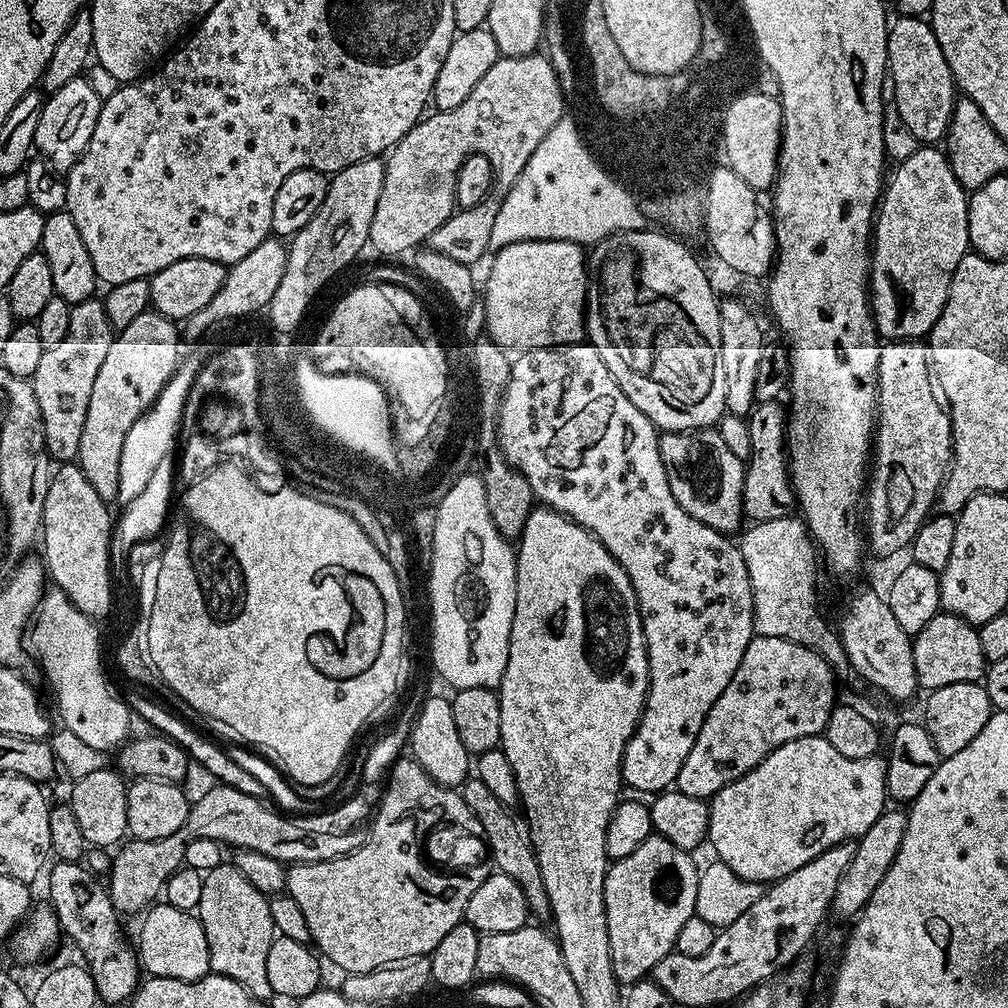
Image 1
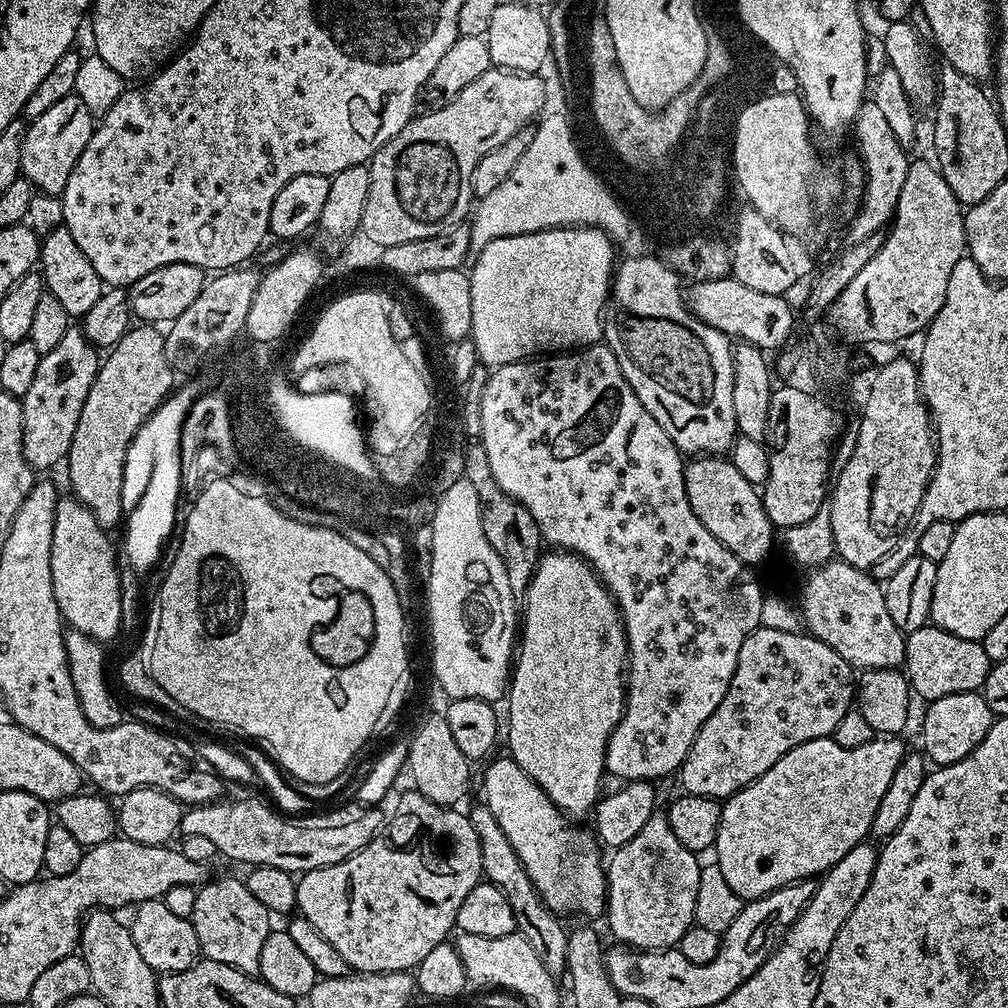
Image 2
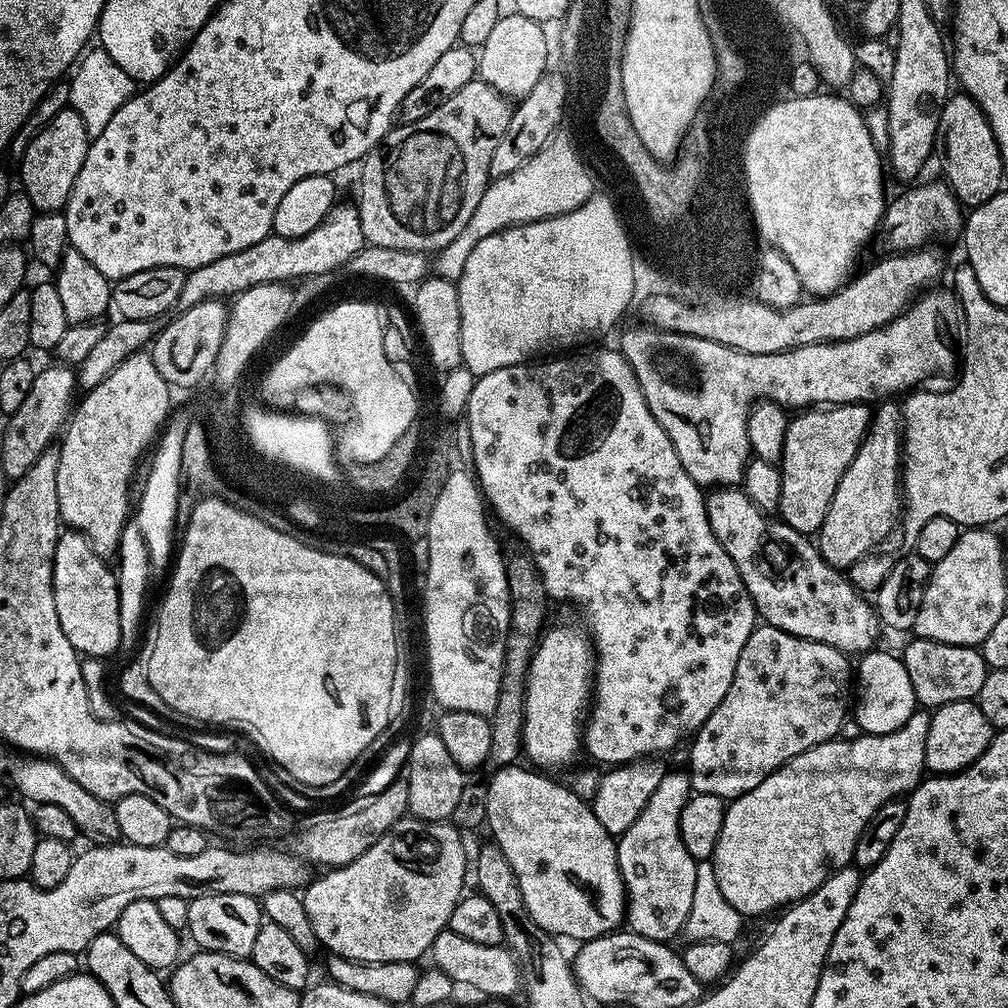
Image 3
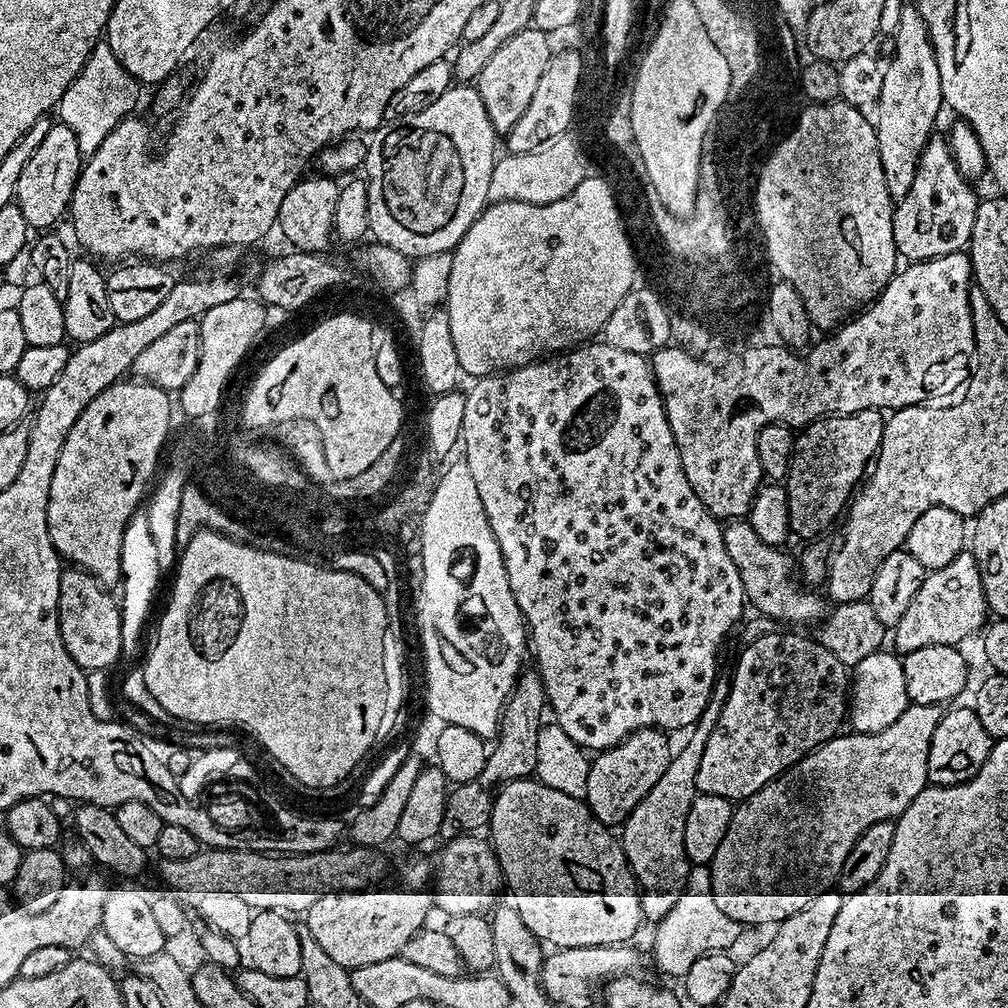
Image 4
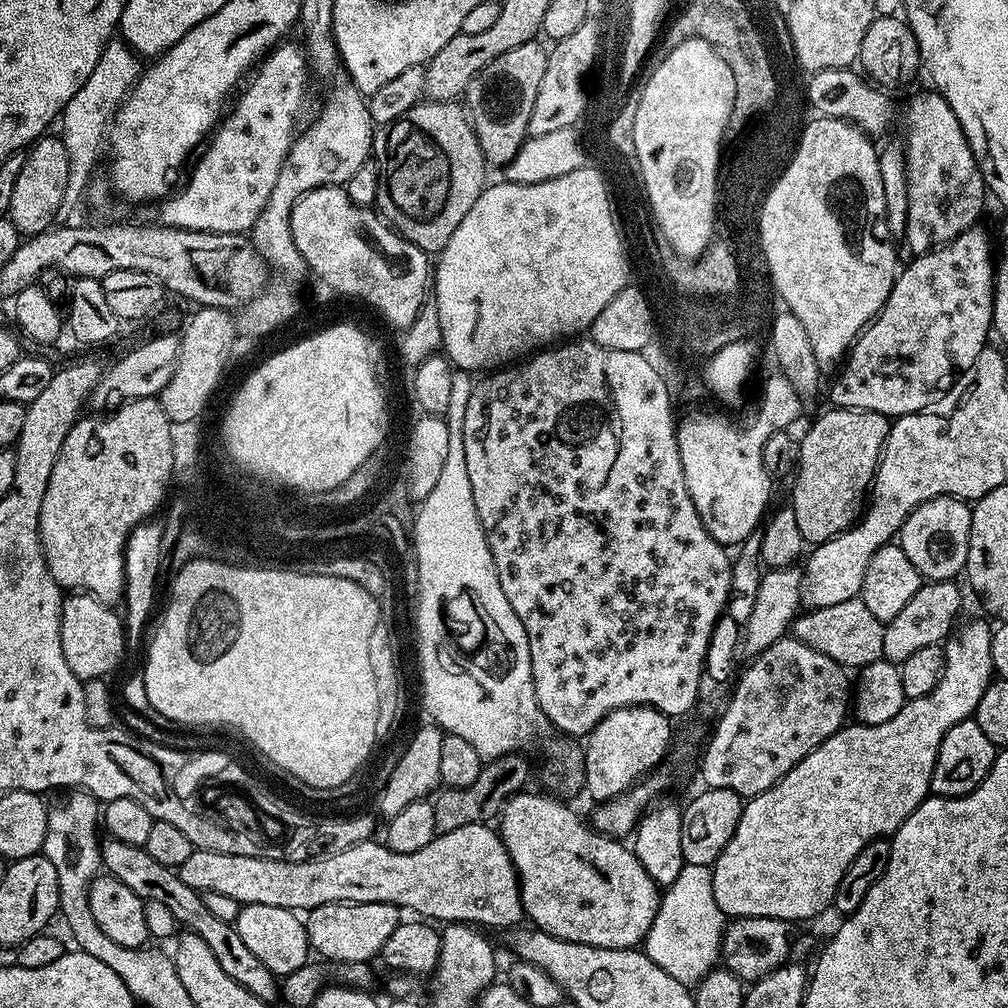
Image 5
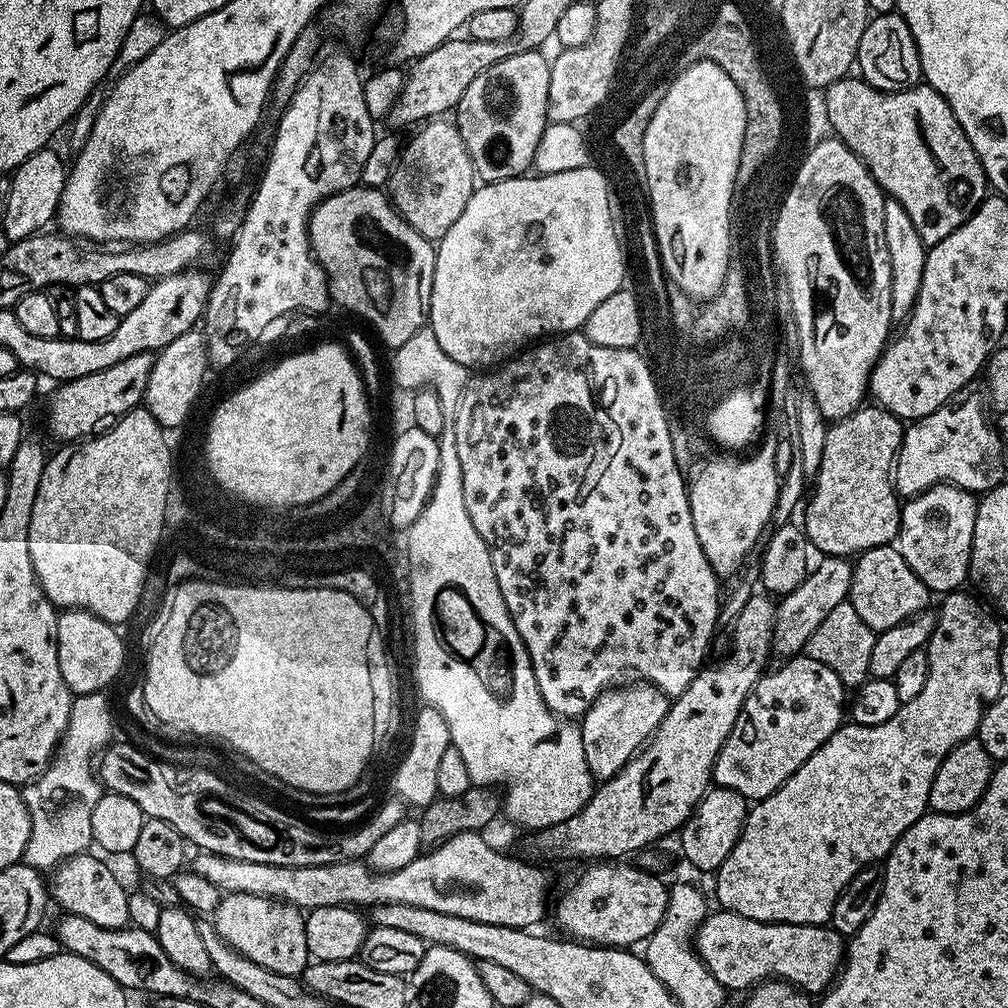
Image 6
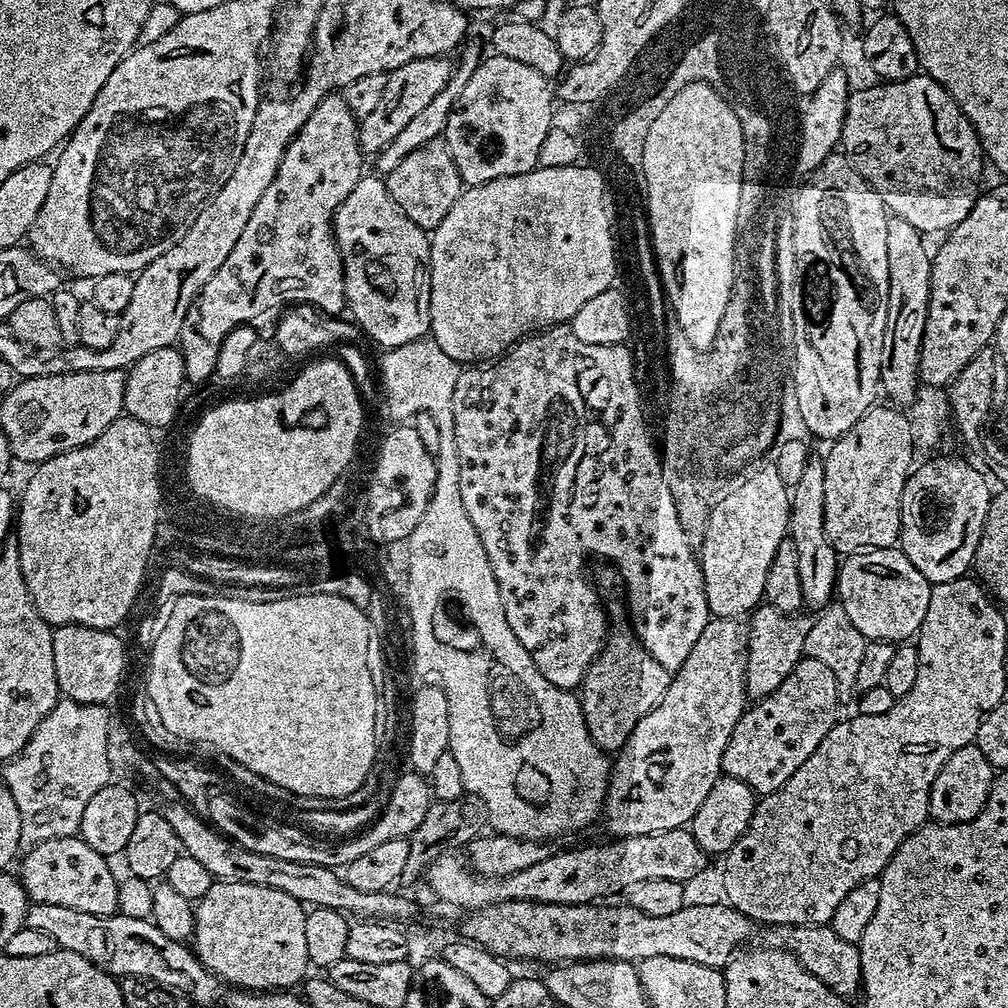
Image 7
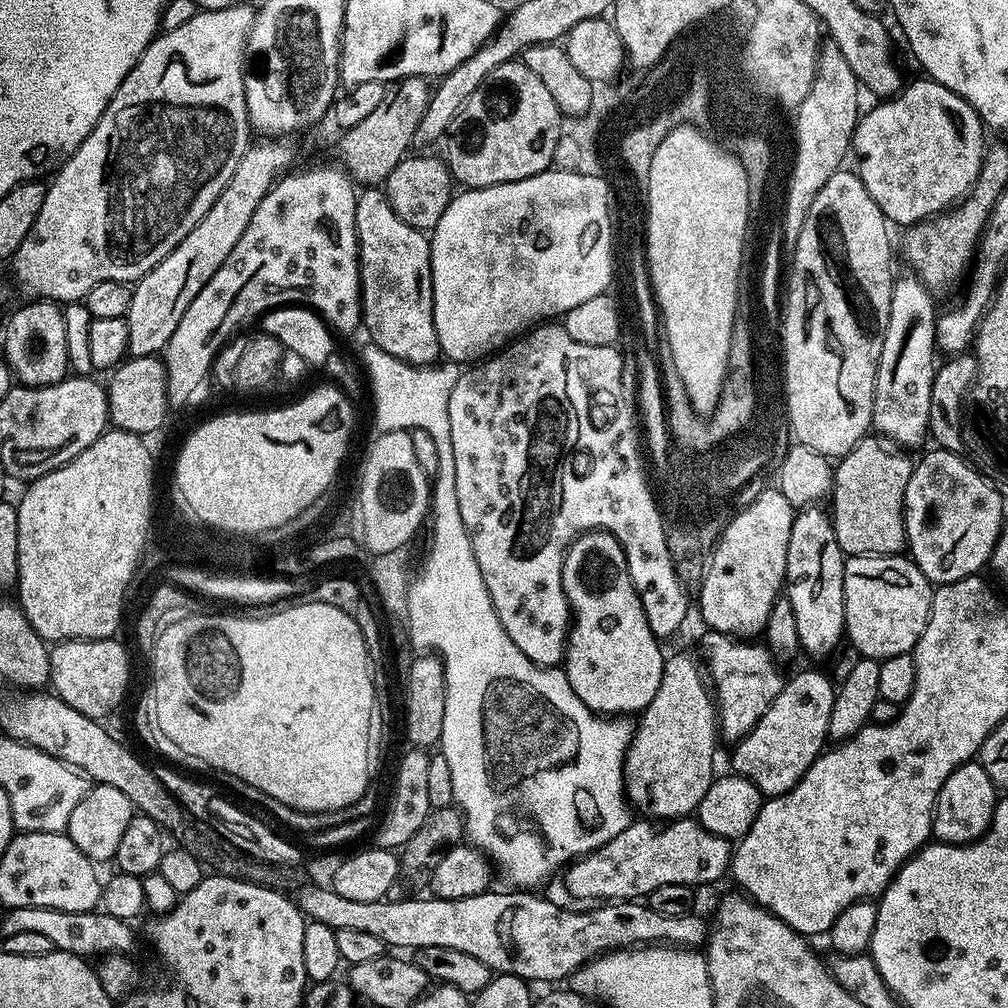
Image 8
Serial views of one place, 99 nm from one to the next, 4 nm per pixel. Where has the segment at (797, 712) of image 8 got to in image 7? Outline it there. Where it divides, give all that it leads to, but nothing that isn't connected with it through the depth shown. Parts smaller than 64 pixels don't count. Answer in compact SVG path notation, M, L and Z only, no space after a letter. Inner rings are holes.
M801 658L774 694L755 701L740 715L722 754L721 773L738 778L738 782L746 782L760 798L778 791L798 766L818 750L822 738L826 738L832 725L837 723L836 708L833 674L821 662Z

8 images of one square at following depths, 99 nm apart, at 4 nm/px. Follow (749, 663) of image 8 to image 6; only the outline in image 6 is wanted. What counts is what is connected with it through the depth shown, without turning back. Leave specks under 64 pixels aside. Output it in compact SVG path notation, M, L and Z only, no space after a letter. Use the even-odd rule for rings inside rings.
M824 556L821 564L809 571L808 577L793 592L783 593L782 599L776 604L776 621L772 623L772 643L774 652L780 658L787 658L803 653L805 644L818 625L826 618L830 610L839 603L848 600L848 591L852 585L851 559L842 556Z

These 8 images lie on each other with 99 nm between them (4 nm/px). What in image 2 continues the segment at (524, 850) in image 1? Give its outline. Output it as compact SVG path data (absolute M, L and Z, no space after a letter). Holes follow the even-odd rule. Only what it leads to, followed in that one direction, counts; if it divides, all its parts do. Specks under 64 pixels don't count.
M478 802L472 809L467 809L466 815L468 821L474 826L474 834L478 834L478 846L482 846L483 879L489 884L498 886L498 890L506 894L506 902L510 902L510 910L514 910L516 932L519 936L526 938L526 942L530 942L538 950L543 949L543 944L567 945L568 932L560 925L561 917L551 912L542 902L538 890L534 890L534 882L530 882L530 874L526 874L526 866L522 866L518 854L514 852L514 847L502 832L501 826L498 826L494 814L484 802Z

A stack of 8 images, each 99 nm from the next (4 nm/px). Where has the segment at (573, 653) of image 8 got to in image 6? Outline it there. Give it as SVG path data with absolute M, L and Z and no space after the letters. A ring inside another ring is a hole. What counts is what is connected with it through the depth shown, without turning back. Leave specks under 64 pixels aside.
M642 679L605 688L603 694L584 711L579 725L582 750L586 750L586 766L592 777L603 782L618 774L618 770L622 770L622 766L651 740L668 713L669 703L666 693Z

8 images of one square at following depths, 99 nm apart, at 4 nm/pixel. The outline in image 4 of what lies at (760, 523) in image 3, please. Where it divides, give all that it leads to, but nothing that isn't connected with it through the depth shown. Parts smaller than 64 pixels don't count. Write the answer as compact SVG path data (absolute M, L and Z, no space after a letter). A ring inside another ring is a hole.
M736 518L723 525L724 545L726 554L730 554L730 562L738 570L738 578L742 578L744 595L747 603L752 604L764 616L772 620L785 620L785 625L811 624L815 625L826 615L826 600L823 595L815 596L815 591L796 588L797 577L794 575L794 560L784 553L783 547L767 544L754 534L747 519ZM792 572L793 576L792 577ZM796 579L796 580L795 580ZM808 591L808 592L803 592Z

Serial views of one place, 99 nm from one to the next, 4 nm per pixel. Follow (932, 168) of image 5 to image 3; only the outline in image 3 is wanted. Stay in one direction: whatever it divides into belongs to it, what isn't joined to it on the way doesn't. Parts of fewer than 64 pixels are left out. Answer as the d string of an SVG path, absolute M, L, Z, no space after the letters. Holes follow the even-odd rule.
M939 182L939 184L920 184L920 185L919 184L920 183L917 183L915 186L912 186L912 187L917 186L917 188L912 188L909 190L909 192L902 193L901 196L898 197L897 200L893 202L893 204L891 201L891 203L889 203L887 207L885 207L884 209L884 217L880 219L880 226L878 229L878 241L880 240L880 244L882 247L888 248L884 250L887 250L889 253L899 254L902 252L910 252L917 248L922 248L931 245L933 242L936 242L932 240L952 240L955 238L955 236L957 239L957 237L959 237L961 233L963 233L964 221L966 219L966 216L965 213L962 211L962 205L960 201L956 199L956 196L952 193L952 189L948 186L948 184L944 182Z

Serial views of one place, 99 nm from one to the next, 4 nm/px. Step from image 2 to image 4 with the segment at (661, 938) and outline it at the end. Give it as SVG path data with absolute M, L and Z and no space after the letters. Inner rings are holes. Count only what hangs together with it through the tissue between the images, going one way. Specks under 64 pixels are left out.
M720 674L716 678L716 686L710 694L710 702L706 702L706 710L696 719L694 727L687 733L688 741L673 755L670 766L666 766L666 771L662 773L662 778L658 778L656 785L650 789L650 794L634 806L634 810L628 815L628 819L622 825L622 847L624 857L628 859L628 866L632 870L632 875L636 877L638 891L640 893L640 909L644 911L644 920L659 922L670 914L674 907L674 902L678 902L678 894L682 894L684 883L688 880L688 870L690 861L684 849L684 839L686 838L686 814L690 814L690 806L695 802L698 789L696 779L698 778L698 762L702 762L702 750L706 750L706 742L718 722L718 714L722 714L722 706L726 706L726 698L732 689L731 679L727 675Z

